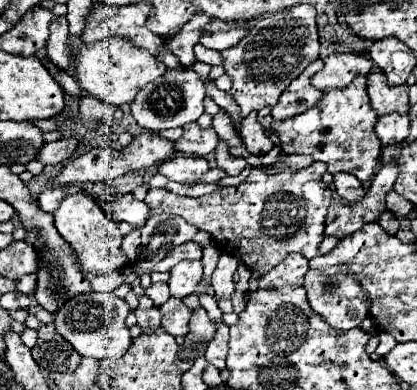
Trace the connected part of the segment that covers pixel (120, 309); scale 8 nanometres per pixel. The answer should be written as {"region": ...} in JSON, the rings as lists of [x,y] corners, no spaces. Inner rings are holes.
{"region":[[[108,292],[80,294],[80,298],[70,298],[56,310],[54,326],[62,338],[66,338],[80,356],[90,356],[96,360],[116,360],[126,354],[132,338],[128,326],[124,324],[128,316],[128,304]]]}

